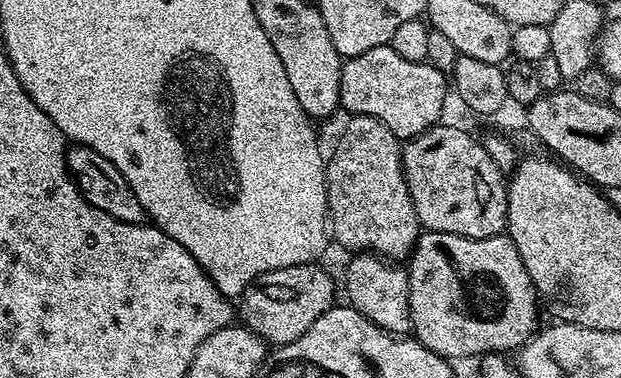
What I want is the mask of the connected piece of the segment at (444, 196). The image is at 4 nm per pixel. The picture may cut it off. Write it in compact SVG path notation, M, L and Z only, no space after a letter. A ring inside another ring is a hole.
M446 122L415 136L402 148L402 173L406 175L412 206L416 206L418 223L427 232L460 234L468 238L500 236L506 227L507 181L496 163L485 152L481 139L473 140L462 128L449 128Z

